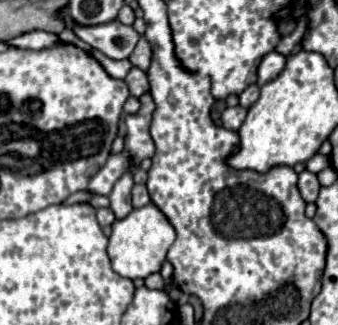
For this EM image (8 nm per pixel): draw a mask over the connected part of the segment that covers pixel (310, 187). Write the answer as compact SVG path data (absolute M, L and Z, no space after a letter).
M302 171L300 179L298 179L298 189L300 189L300 195L306 203L314 203L318 199L318 191L320 191L318 177L310 171Z

